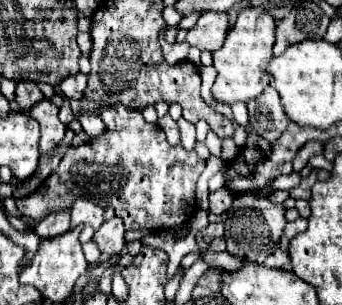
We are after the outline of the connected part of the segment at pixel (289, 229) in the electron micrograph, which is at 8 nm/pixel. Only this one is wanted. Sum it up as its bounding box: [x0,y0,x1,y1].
[280,219,308,251]

